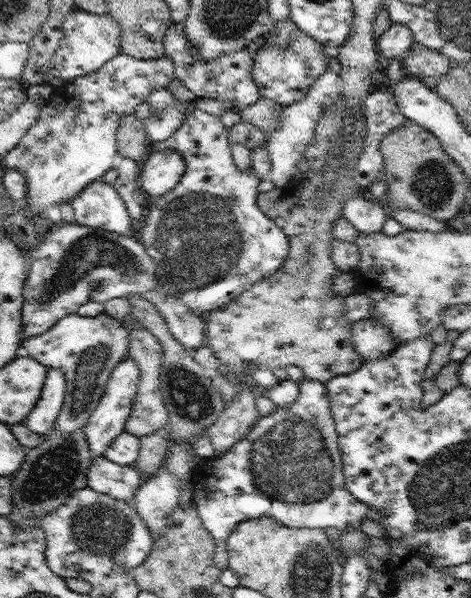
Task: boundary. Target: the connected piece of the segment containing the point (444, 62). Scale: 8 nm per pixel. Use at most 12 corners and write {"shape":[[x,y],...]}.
{"shape":[[414,41],[403,70],[422,79],[447,74],[448,53]]}

